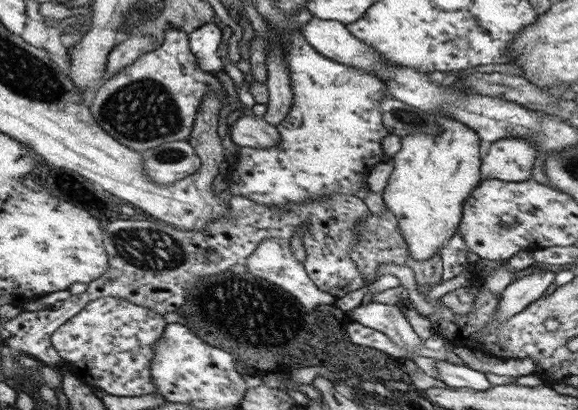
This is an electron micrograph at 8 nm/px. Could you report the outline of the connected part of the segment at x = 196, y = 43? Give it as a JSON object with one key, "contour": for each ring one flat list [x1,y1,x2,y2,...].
{"contour":[[214,22,202,24,192,32,188,33,188,48,200,70,211,72,213,70,223,70,220,57,216,53,216,48,222,38,220,29]]}

